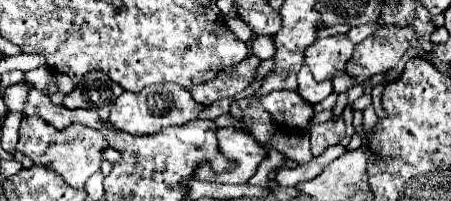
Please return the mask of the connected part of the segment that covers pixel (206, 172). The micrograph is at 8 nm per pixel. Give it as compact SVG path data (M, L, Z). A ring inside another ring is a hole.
M222 127L216 131L218 149L224 157L236 163L234 169L216 173L208 163L200 163L194 173L194 179L202 181L218 181L218 183L246 183L258 169L260 161L266 157L266 149L262 149L246 131L236 127Z

